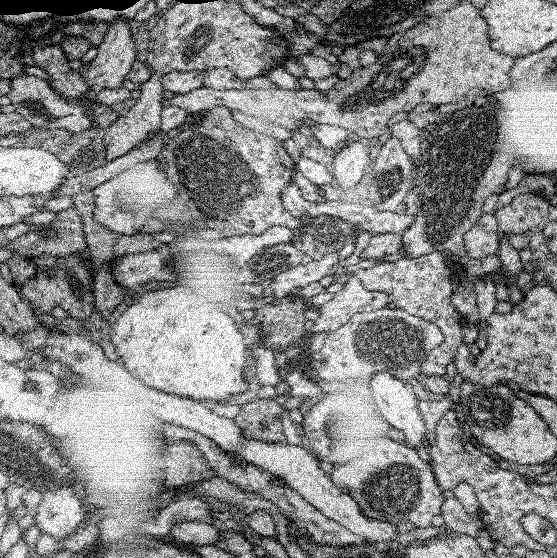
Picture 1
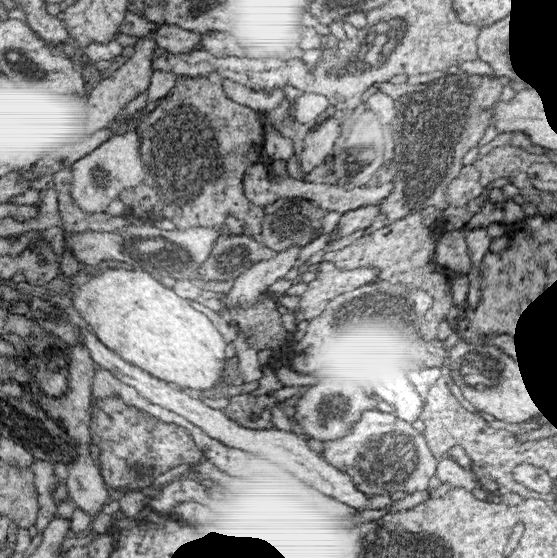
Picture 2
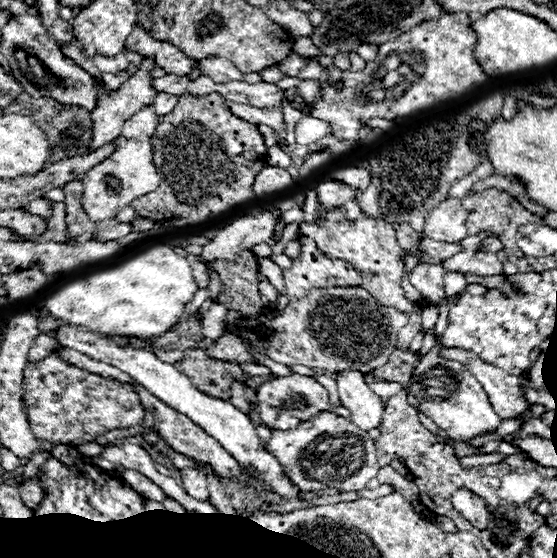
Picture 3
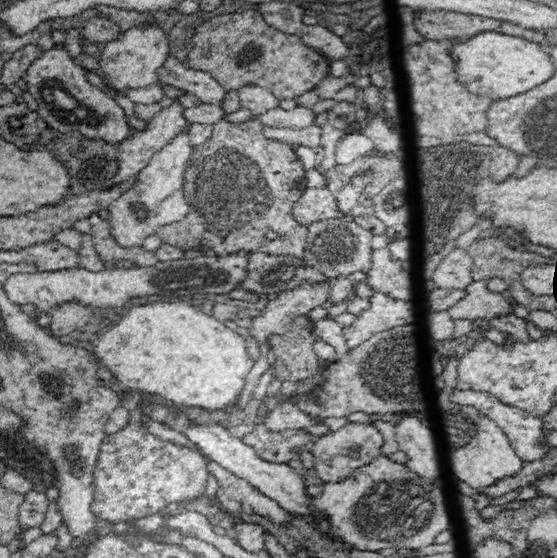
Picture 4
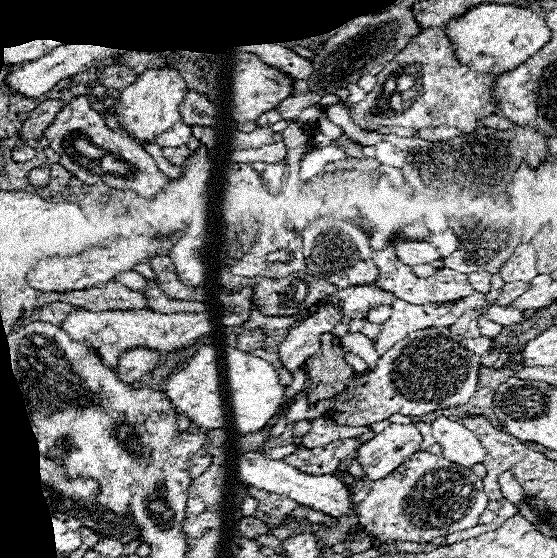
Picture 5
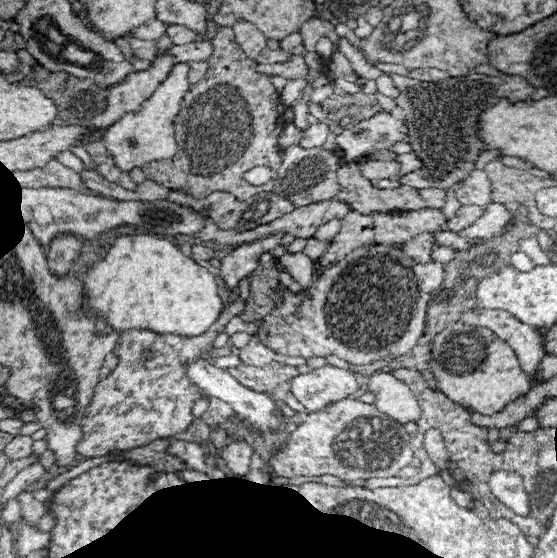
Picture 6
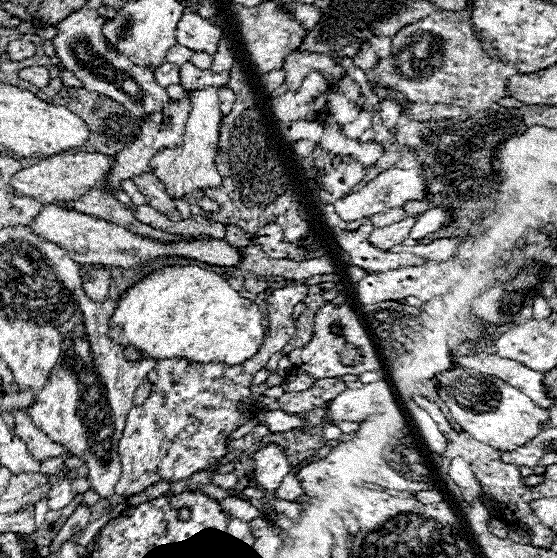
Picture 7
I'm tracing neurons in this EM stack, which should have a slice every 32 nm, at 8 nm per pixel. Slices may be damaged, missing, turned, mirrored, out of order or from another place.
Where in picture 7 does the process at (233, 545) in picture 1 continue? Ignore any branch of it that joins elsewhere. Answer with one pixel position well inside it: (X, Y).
(268, 542)

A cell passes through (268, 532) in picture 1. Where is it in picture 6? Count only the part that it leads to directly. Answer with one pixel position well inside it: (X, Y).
(237, 455)

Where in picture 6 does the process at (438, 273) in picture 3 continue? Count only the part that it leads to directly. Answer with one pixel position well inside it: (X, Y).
(450, 238)

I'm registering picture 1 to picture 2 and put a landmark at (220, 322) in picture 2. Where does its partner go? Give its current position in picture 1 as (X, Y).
(243, 322)

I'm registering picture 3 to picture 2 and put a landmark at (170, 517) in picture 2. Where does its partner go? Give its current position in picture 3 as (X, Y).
(110, 479)

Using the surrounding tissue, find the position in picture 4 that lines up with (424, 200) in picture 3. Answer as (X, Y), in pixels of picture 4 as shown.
(433, 255)

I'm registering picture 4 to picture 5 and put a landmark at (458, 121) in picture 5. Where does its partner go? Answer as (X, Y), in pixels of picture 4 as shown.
(438, 133)

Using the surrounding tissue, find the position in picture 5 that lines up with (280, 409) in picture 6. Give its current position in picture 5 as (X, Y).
(345, 484)

